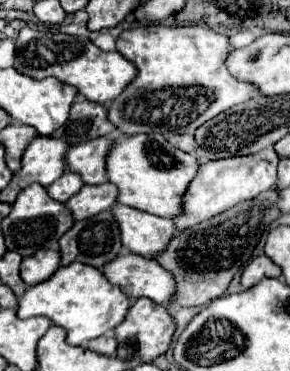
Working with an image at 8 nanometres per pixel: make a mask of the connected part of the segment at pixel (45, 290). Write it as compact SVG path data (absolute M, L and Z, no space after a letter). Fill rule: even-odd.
M77 262L61 266L57 274L53 274L51 278L35 286L29 286L29 290L17 300L17 316L19 318L45 316L67 332L65 336L67 344L85 346L89 340L99 338L101 334L119 326L129 306L131 306L129 298L125 298L121 290L117 290L117 286L111 286L111 282L107 282L101 270Z

